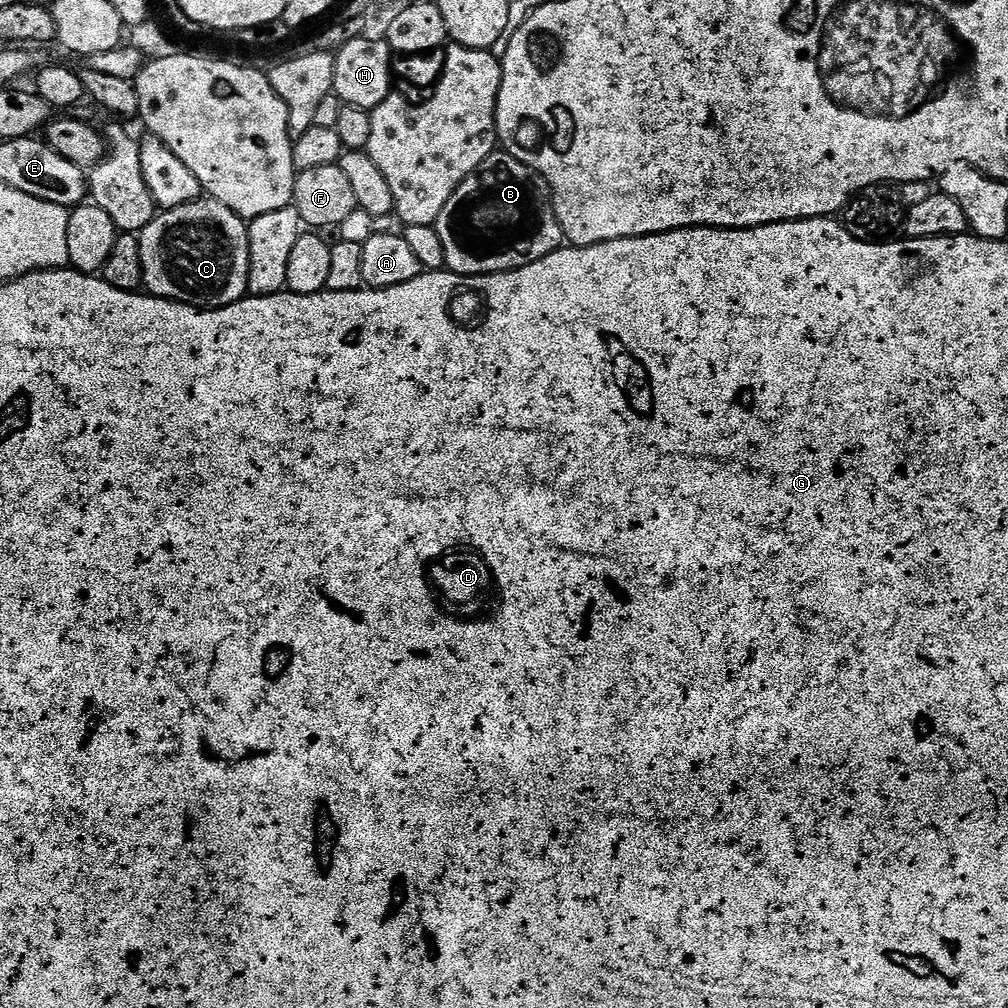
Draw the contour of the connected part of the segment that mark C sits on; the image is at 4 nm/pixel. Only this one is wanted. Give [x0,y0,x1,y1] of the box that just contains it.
[139,198,250,310]

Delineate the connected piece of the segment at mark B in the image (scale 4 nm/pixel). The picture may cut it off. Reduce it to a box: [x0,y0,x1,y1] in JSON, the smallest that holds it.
[434,150,565,278]

